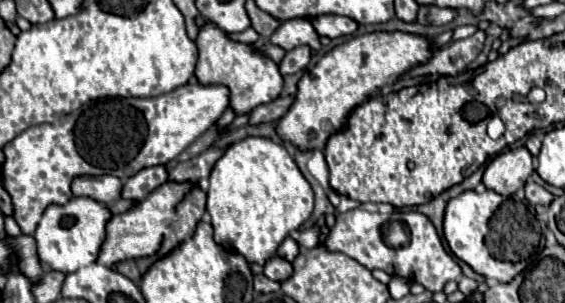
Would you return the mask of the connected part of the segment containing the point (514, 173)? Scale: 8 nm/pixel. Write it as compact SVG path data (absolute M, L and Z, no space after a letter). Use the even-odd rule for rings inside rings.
M525 147L499 153L483 173L483 185L499 195L513 195L533 173L533 157Z

